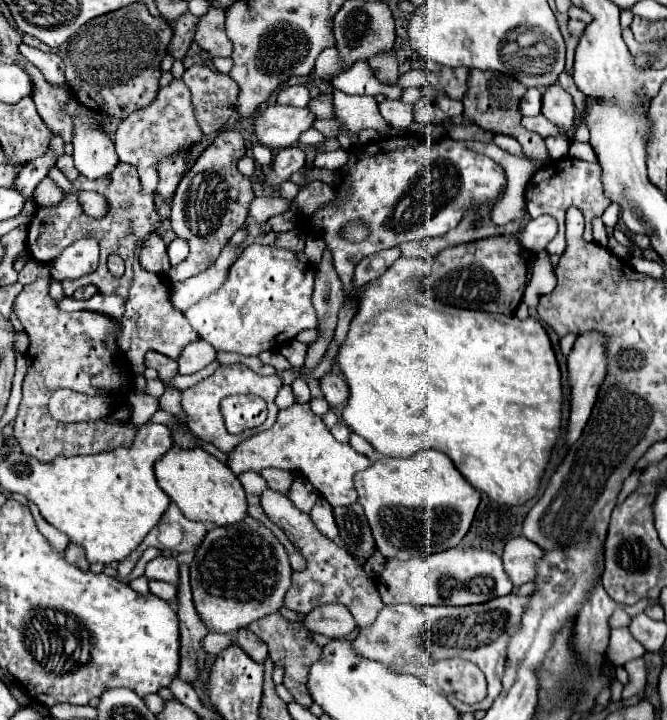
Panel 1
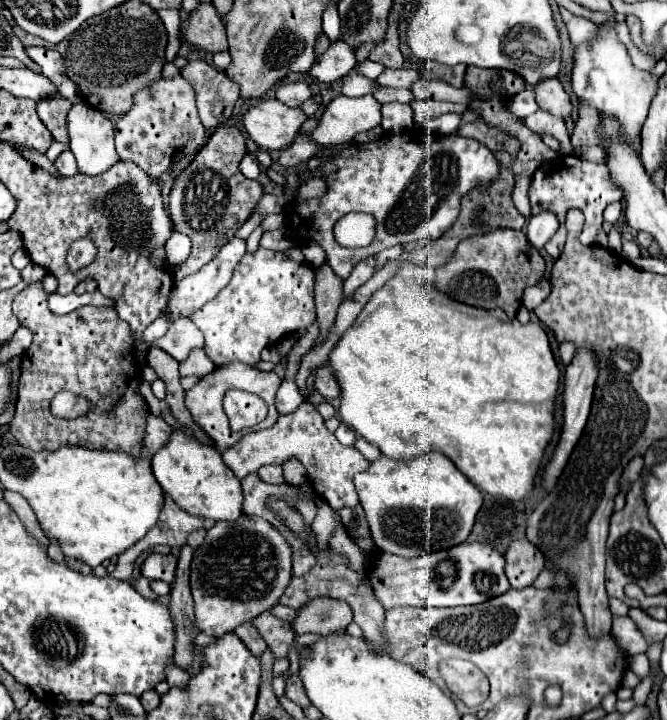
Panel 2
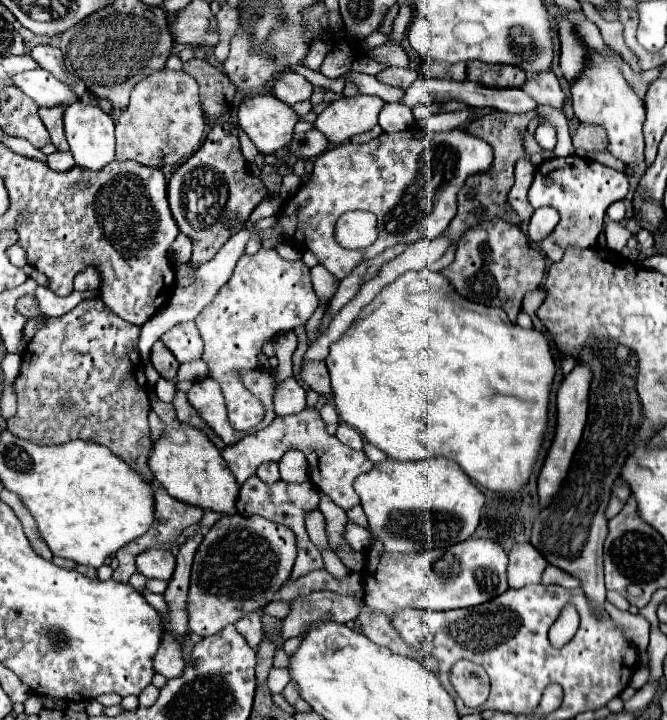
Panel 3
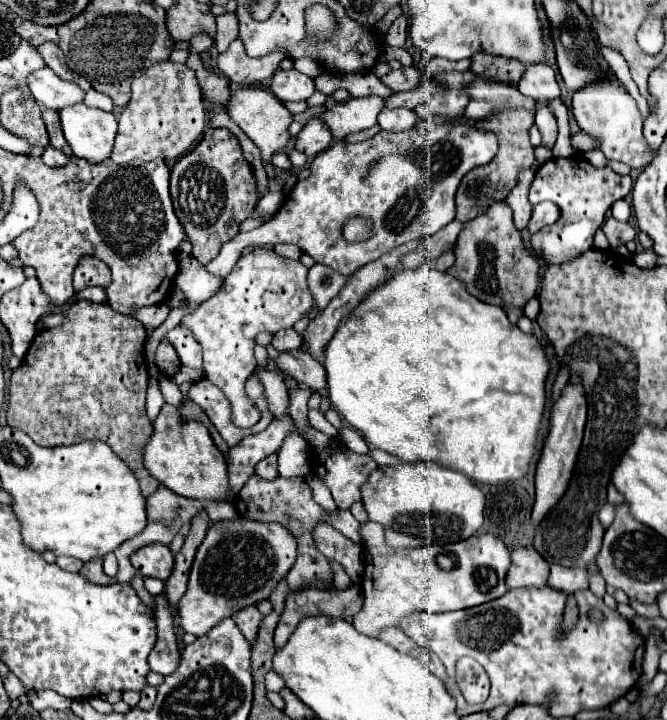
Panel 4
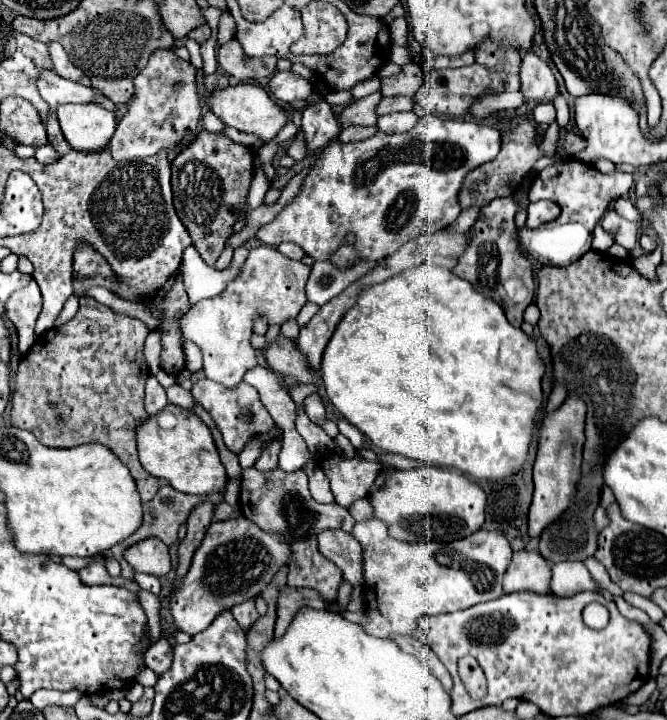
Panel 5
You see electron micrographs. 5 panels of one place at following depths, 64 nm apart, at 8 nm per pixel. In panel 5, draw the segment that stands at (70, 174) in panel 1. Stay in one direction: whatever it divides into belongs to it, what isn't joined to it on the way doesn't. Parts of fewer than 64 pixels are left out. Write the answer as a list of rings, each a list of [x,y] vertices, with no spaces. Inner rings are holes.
[[[46,144],[46,146],[36,148],[36,160],[38,160],[40,164],[52,164],[52,162],[60,160],[60,156],[58,156],[58,152],[56,152],[50,144]]]

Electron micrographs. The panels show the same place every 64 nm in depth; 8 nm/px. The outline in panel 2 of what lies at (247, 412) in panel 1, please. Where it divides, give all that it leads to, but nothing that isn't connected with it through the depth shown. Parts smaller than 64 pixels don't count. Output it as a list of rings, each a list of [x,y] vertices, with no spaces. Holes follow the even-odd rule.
[[[232,390],[224,396],[223,408],[230,420],[230,430],[240,432],[242,428],[252,428],[266,418],[266,404],[256,394]]]

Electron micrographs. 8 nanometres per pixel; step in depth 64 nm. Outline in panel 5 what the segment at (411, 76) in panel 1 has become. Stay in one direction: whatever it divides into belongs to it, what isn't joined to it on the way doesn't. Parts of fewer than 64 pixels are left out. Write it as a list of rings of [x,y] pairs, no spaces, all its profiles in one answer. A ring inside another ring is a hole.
[[[406,64],[396,76],[382,78],[382,96],[414,96],[424,82],[424,74],[418,64]]]

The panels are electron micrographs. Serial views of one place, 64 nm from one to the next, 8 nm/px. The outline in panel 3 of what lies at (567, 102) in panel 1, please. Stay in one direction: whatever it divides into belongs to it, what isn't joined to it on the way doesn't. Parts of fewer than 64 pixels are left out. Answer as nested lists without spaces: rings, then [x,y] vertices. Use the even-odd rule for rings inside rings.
[[[544,72],[544,76],[526,78],[526,84],[522,86],[522,90],[528,92],[538,104],[548,104],[554,108],[562,108],[566,100],[554,72]]]

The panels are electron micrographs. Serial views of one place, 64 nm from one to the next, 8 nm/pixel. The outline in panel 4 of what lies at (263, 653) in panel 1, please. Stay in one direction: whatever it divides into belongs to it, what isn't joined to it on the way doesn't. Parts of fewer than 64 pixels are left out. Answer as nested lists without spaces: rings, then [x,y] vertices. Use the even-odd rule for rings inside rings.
[[[256,606],[244,608],[244,612],[236,612],[236,616],[234,616],[236,626],[240,628],[240,632],[244,634],[244,638],[246,638],[250,644],[254,644],[254,640],[256,640],[256,636],[258,636],[258,628],[260,628],[262,618],[264,618],[264,616],[258,612]]]

